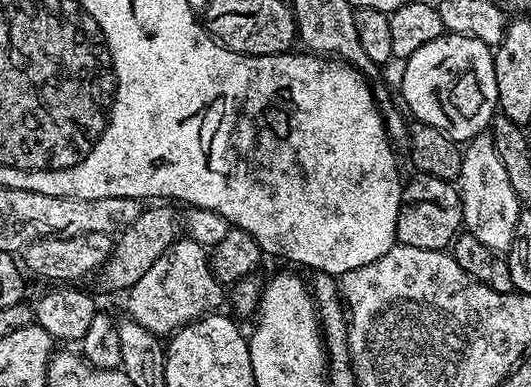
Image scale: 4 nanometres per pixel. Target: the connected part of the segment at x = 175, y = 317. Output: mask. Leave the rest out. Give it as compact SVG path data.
M184 235L154 259L146 275L127 290L126 297L127 316L131 320L142 323L142 327L157 335L171 335L196 318L219 310L220 300L223 297L225 300L226 289L212 273L209 250Z

